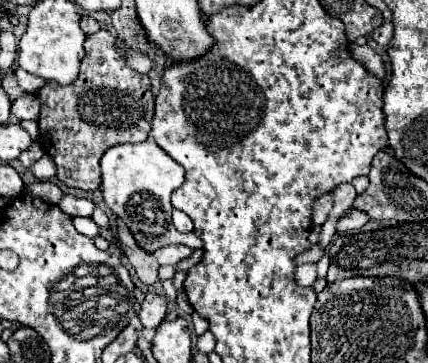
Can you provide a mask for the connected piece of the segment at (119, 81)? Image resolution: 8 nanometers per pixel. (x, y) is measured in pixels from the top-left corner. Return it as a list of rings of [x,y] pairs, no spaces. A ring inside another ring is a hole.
[[[100,29],[86,37],[84,42],[86,57],[80,63],[80,75],[72,85],[59,85],[46,82],[38,91],[40,97],[40,137],[38,143],[54,159],[58,171],[56,177],[72,189],[96,191],[100,187],[100,157],[106,149],[120,143],[140,143],[148,139],[152,115],[154,115],[154,95],[150,89],[148,75],[142,75],[128,67],[124,51],[117,47],[116,37]]]

